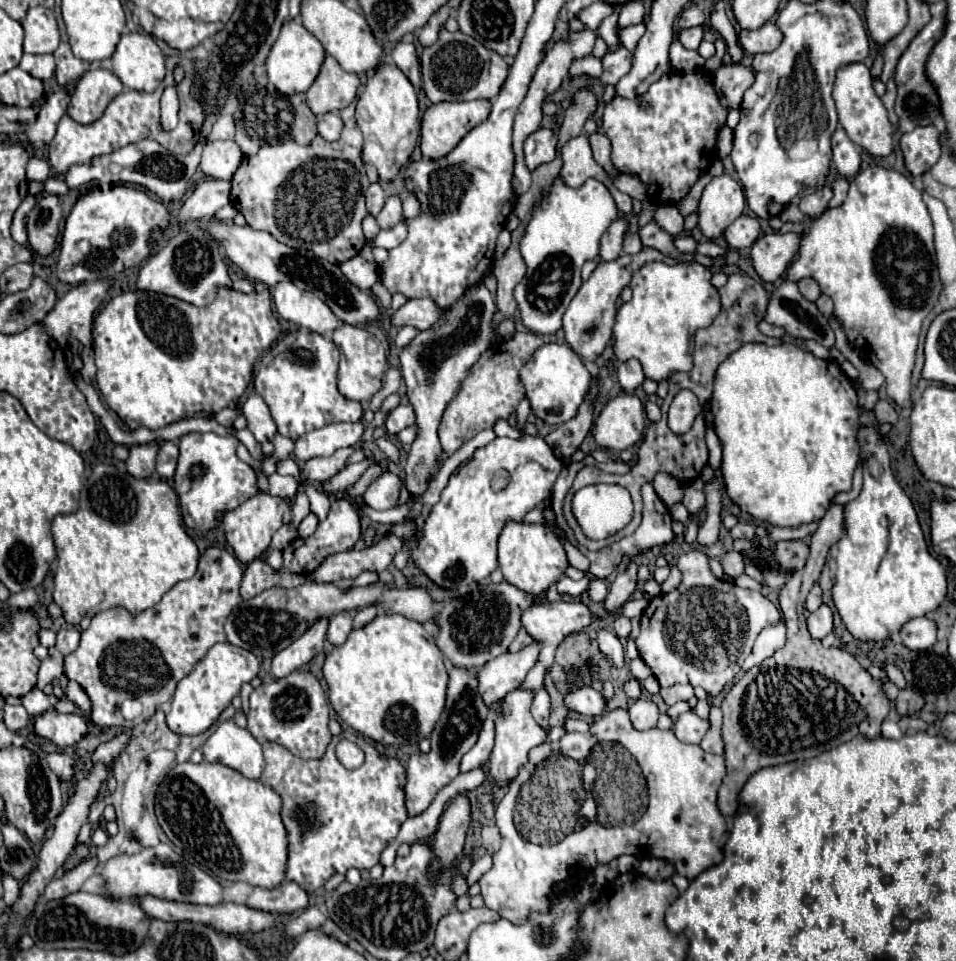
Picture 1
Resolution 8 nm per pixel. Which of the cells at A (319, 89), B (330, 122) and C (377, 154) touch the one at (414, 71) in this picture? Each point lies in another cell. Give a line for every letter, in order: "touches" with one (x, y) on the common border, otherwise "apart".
A: apart
B: apart
C: touches (403, 74)

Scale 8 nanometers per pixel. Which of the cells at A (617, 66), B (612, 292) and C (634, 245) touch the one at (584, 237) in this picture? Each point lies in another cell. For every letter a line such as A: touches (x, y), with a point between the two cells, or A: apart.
A: apart
B: touches (567, 306)
C: apart

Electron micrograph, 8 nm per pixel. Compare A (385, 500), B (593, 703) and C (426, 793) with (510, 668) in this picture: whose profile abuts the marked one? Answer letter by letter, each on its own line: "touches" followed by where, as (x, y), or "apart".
A: apart
B: apart
C: touches (478, 690)

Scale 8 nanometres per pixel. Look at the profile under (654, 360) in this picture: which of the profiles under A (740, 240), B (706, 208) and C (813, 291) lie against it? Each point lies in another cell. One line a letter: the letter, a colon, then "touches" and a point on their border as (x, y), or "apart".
A: apart
B: apart
C: apart

